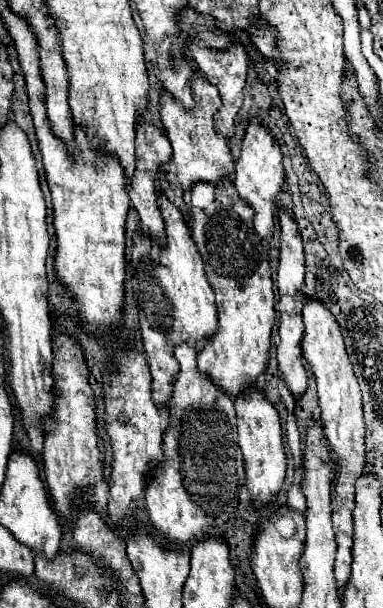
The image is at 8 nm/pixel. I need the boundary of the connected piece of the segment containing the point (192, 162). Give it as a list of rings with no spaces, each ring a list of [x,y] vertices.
[[[196,68],[194,84],[192,84],[192,94],[194,94],[196,106],[192,110],[186,110],[168,92],[162,92],[160,114],[162,114],[162,122],[164,122],[164,128],[166,128],[166,134],[172,144],[174,154],[172,154],[170,164],[164,166],[164,170],[168,170],[166,182],[156,188],[158,194],[168,198],[182,212],[182,216],[188,222],[190,222],[190,208],[184,200],[186,200],[188,192],[192,190],[192,186],[198,182],[208,182],[208,184],[218,186],[220,180],[230,178],[236,172],[236,162],[230,154],[228,142],[224,138],[218,138],[216,130],[214,130],[214,116],[220,110],[222,100],[218,96],[218,90],[214,90],[214,86],[210,86],[204,78],[200,78],[198,68]]]

